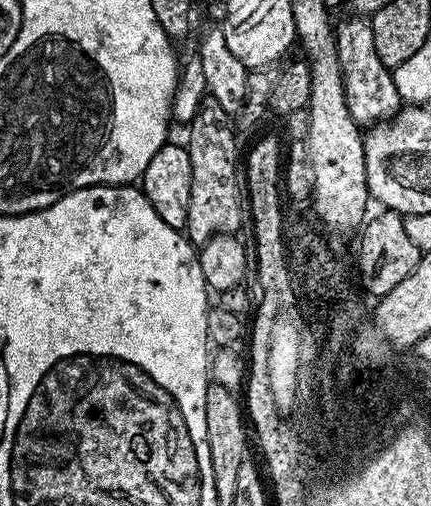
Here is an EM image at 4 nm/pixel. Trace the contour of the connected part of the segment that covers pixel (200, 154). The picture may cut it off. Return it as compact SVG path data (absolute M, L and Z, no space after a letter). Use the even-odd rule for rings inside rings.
M206 96L195 116L187 123L189 142L187 149L191 156L191 205L187 207L187 224L184 233L194 247L200 248L216 234L237 234L243 218L243 204L239 202L239 194L243 192L239 181L239 158L237 162L237 134L233 131L231 116L223 112L219 100Z

